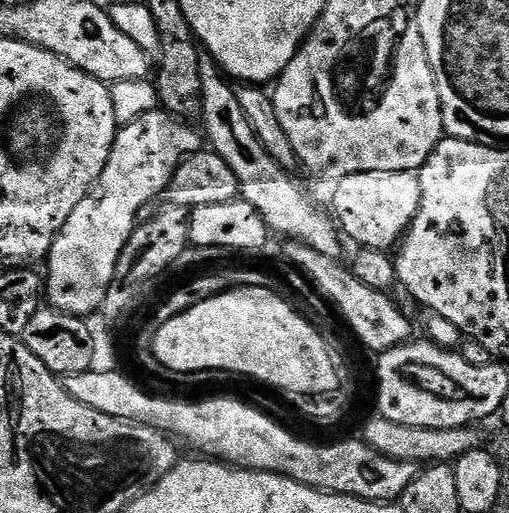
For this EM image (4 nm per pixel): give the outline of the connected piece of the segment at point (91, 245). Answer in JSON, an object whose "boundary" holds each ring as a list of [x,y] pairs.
{"boundary":[[[157,111],[134,119],[117,132],[102,173],[82,203],[70,211],[70,219],[66,219],[48,252],[46,301],[51,308],[87,318],[88,313],[103,306],[114,279],[114,267],[118,267],[122,247],[136,229],[140,210],[165,192],[186,155],[202,149],[202,133],[196,129],[187,120]]]}

